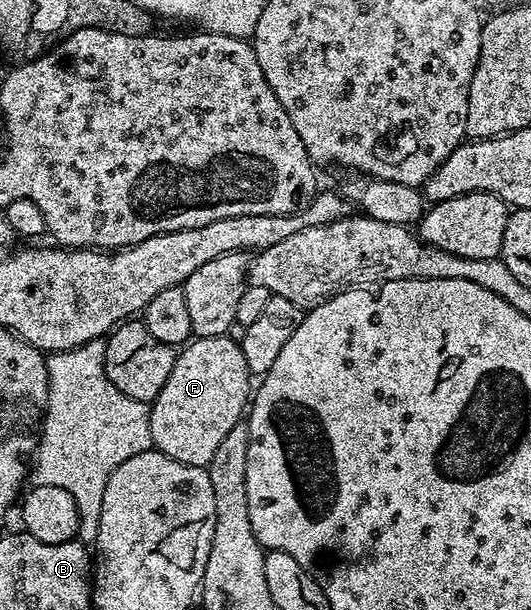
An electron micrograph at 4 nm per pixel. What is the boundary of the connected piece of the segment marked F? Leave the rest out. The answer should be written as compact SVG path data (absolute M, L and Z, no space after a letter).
M217 335L187 342L177 352L172 373L168 381L164 381L164 389L160 389L150 407L150 442L157 450L176 461L193 467L206 467L212 461L216 449L220 449L220 441L228 437L247 410L252 395L252 376L244 361L241 342L237 338L230 338Z

